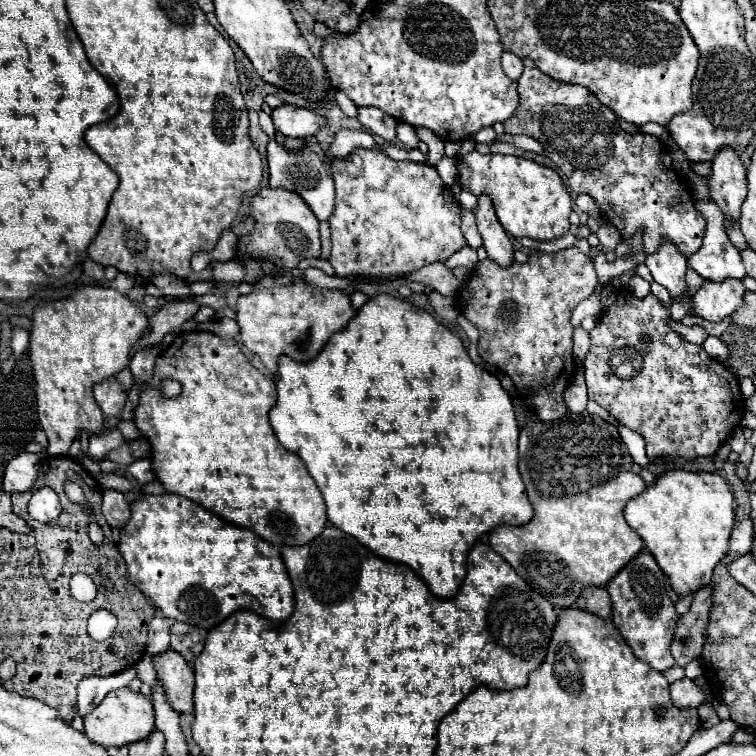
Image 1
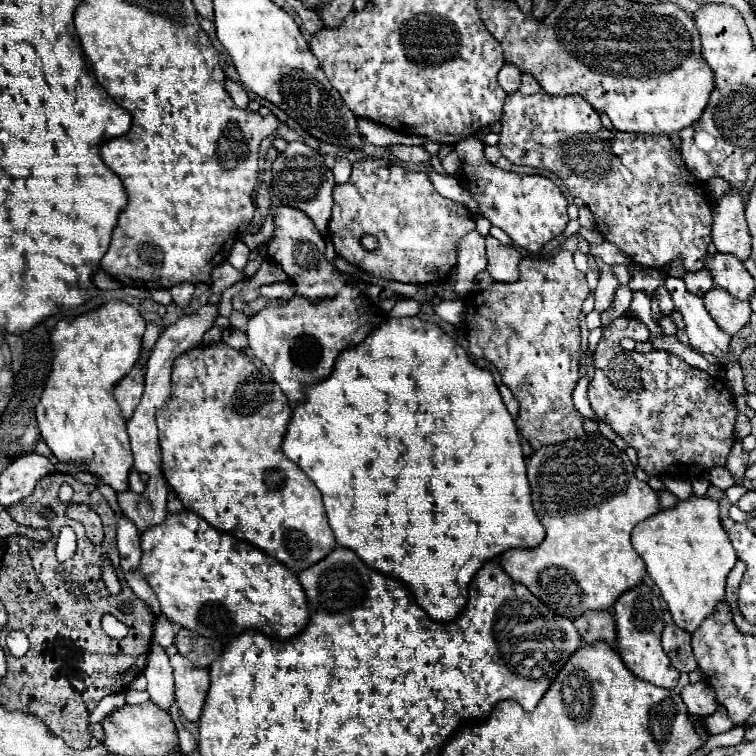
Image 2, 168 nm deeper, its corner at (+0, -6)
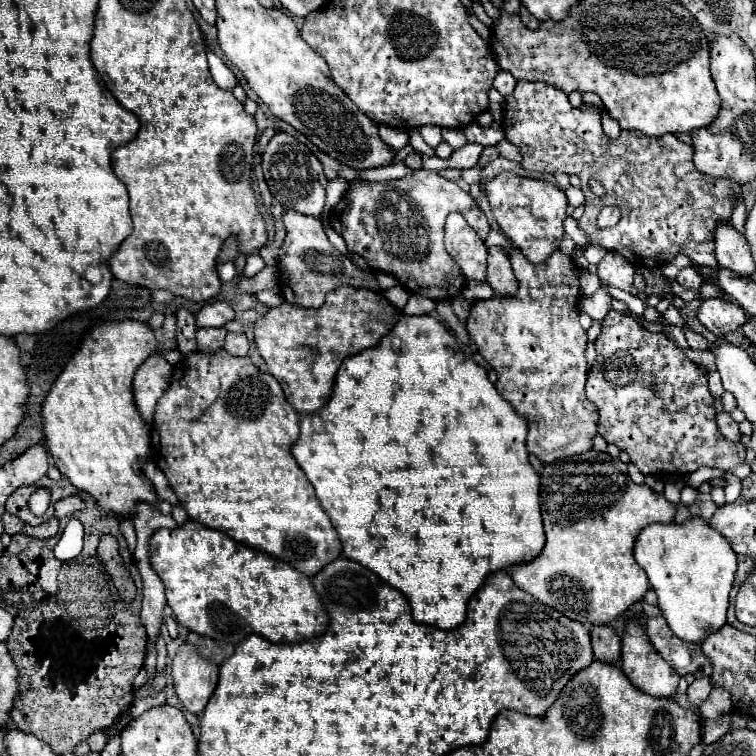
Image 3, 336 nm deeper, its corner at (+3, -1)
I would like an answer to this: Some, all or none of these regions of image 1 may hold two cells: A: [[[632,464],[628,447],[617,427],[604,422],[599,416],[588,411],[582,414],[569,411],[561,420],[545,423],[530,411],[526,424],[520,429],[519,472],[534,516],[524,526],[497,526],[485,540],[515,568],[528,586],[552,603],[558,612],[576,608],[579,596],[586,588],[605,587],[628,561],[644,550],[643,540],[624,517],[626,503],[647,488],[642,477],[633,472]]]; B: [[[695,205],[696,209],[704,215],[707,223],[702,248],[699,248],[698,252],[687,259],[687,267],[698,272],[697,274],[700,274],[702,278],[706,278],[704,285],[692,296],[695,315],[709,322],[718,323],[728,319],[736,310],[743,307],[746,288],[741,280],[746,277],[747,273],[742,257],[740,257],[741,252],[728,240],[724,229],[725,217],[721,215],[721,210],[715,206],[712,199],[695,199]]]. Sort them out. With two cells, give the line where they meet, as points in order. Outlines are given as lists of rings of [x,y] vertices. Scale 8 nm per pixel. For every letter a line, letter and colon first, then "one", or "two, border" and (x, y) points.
A: one
B: two, border (706, 280), (722, 281), (727, 278), (737, 278), (740, 280)

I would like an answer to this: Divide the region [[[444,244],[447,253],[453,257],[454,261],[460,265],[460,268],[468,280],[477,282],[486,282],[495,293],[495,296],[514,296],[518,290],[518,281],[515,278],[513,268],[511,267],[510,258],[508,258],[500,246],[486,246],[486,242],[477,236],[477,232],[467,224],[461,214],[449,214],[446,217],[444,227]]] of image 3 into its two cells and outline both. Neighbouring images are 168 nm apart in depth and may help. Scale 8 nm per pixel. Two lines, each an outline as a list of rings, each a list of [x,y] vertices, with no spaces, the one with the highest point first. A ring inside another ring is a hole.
[[[461,214],[446,217],[444,244],[447,253],[460,265],[468,280],[486,282],[488,246]]]
[[[488,246],[487,280],[495,296],[514,296],[518,290],[510,258],[500,246]]]

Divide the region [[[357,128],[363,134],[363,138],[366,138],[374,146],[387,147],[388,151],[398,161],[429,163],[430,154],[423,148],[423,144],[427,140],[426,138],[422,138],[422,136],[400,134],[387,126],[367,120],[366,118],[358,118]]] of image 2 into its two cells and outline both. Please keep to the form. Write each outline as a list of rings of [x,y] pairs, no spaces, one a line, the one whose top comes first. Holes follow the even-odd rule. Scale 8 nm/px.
[[[358,118],[357,128],[363,134],[363,138],[366,138],[374,146],[388,147],[397,144],[423,146],[427,141],[422,136],[400,134],[387,126],[383,126],[372,120],[367,120],[366,118]]]
[[[397,144],[388,146],[387,148],[398,161],[407,163],[429,163],[428,161],[431,158],[423,146]]]

